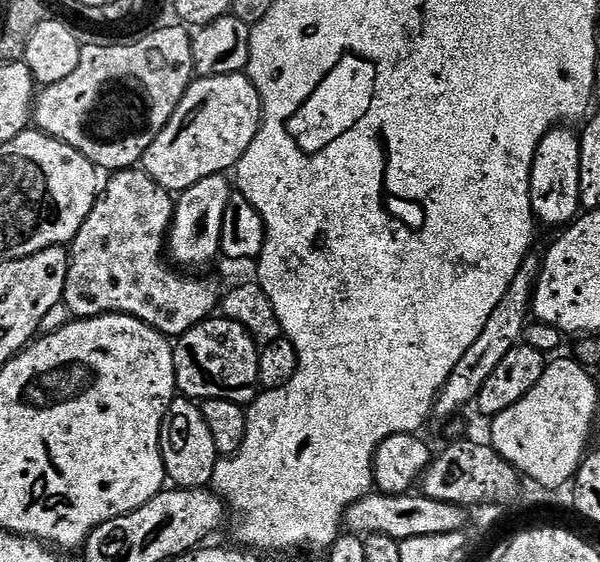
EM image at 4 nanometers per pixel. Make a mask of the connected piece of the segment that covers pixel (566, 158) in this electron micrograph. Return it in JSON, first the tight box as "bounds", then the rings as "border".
{"bounds":[530,127,580,227],"border":[[[555,127],[536,147],[530,172],[530,198],[535,222],[566,227],[579,216],[580,199],[580,137],[570,127]]]}

